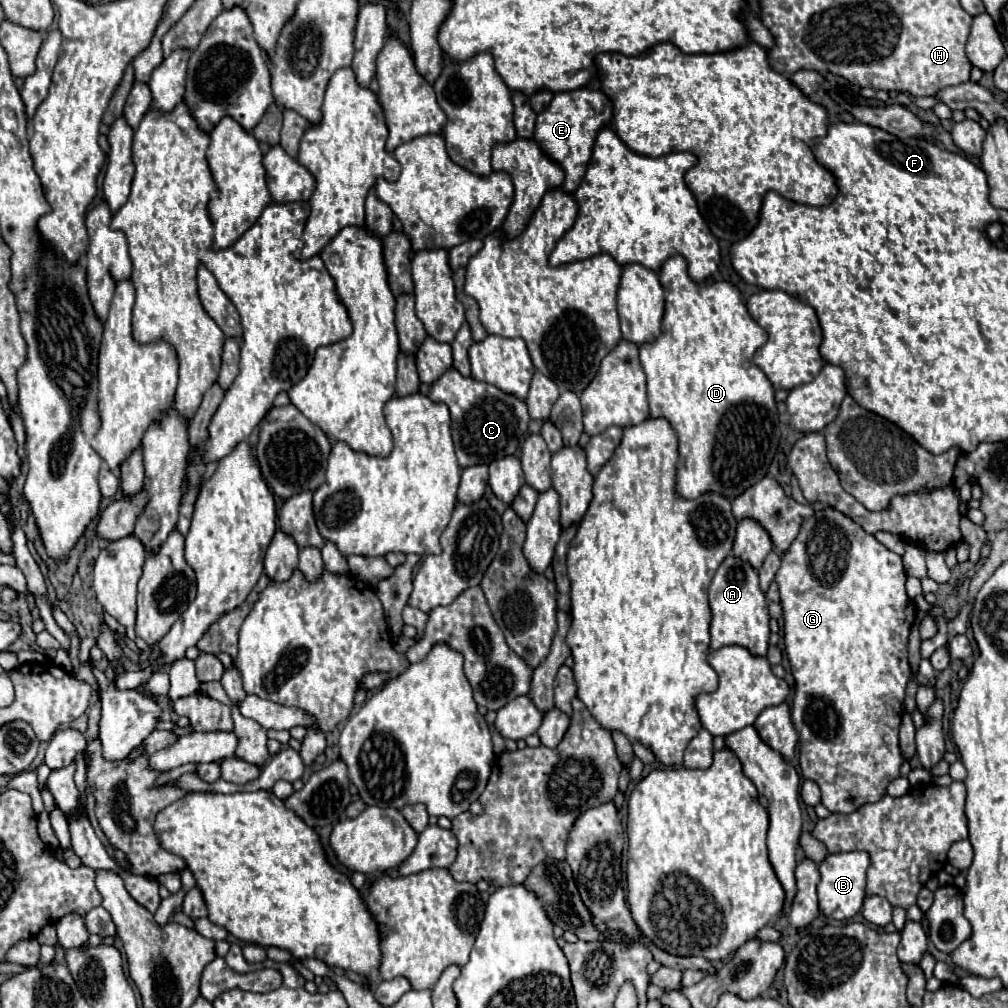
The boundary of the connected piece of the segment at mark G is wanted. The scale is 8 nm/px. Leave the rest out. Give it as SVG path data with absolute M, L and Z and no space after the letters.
M837 509L817 511L813 517L805 519L797 539L789 547L789 551L781 559L781 567L775 575L775 581L781 591L781 607L783 607L783 637L785 637L785 651L789 657L791 673L795 679L795 699L793 699L793 725L799 733L799 765L803 779L811 779L821 789L821 803L831 813L853 813L855 809L881 801L887 793L887 785L899 777L901 767L901 751L899 751L899 727L903 717L903 697L905 687L911 677L911 669L907 663L907 637L909 629L915 621L915 603L905 593L905 569L901 557L885 549L873 535L865 533L853 519L843 515Z

